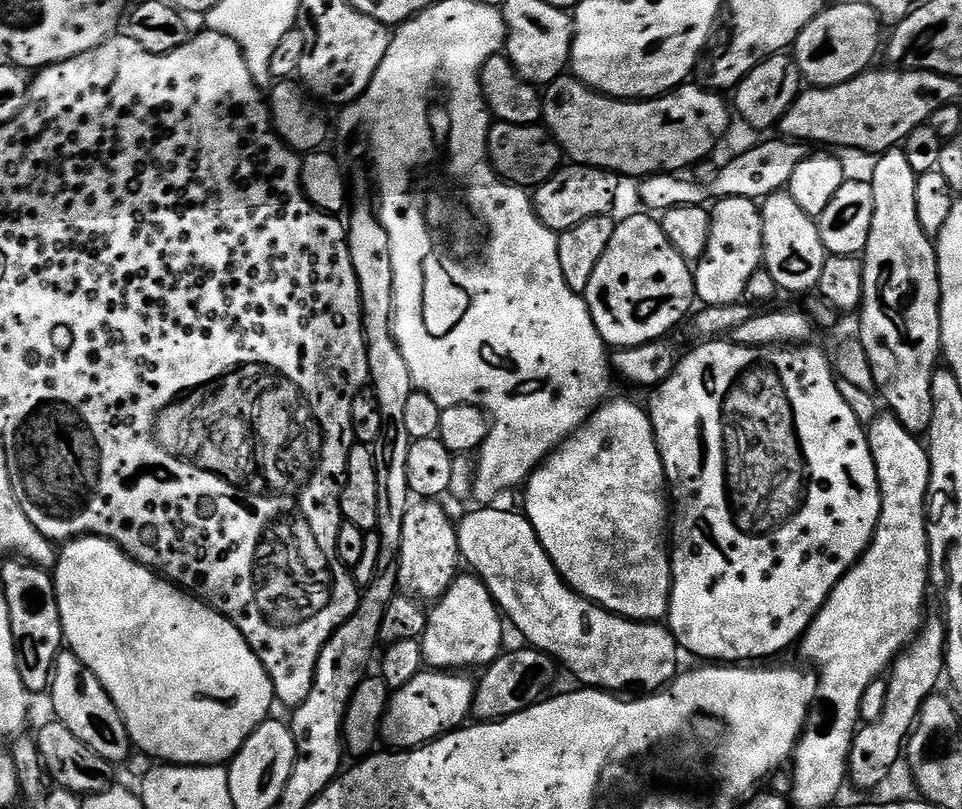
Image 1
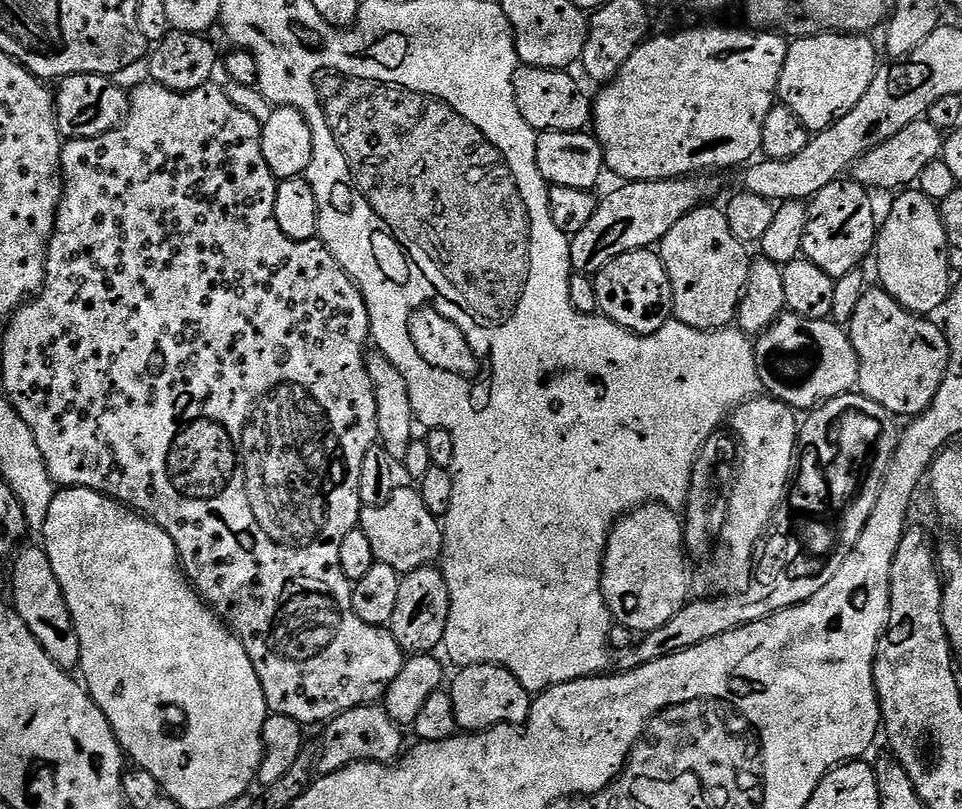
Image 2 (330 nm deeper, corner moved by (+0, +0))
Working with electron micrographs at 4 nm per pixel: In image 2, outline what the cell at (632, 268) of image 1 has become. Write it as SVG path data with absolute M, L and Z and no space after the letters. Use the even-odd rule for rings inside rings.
M655 251L627 252L614 258L595 273L594 283L599 311L618 326L628 328L639 336L654 334L662 330L667 320L673 319L670 278Z

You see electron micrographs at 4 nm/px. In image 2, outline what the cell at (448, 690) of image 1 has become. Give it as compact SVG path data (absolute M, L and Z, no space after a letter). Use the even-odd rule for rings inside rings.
M471 664L460 668L457 673L450 680L457 729L471 734L497 728L500 724L523 726L528 721L533 697L522 686L522 682L510 674L510 670L497 664Z

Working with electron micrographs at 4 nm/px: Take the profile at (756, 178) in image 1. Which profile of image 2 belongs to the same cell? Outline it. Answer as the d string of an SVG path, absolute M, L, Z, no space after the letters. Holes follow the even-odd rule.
M927 118L910 122L894 138L886 138L882 146L866 153L854 165L854 179L856 183L863 184L869 190L887 189L904 190L919 181L922 170L930 166L930 162L941 159L944 151L945 133L936 128Z

